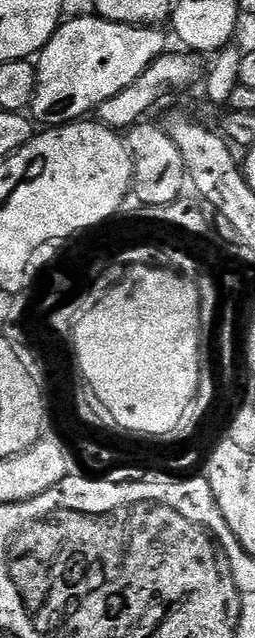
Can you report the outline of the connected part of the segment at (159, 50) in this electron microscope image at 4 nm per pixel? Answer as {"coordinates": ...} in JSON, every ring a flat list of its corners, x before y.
{"coordinates":[[99,16,69,17,61,21,36,62,36,91,30,114,41,127,55,128,79,122,110,96,130,88,142,72,165,53,163,29,127,26]]}

